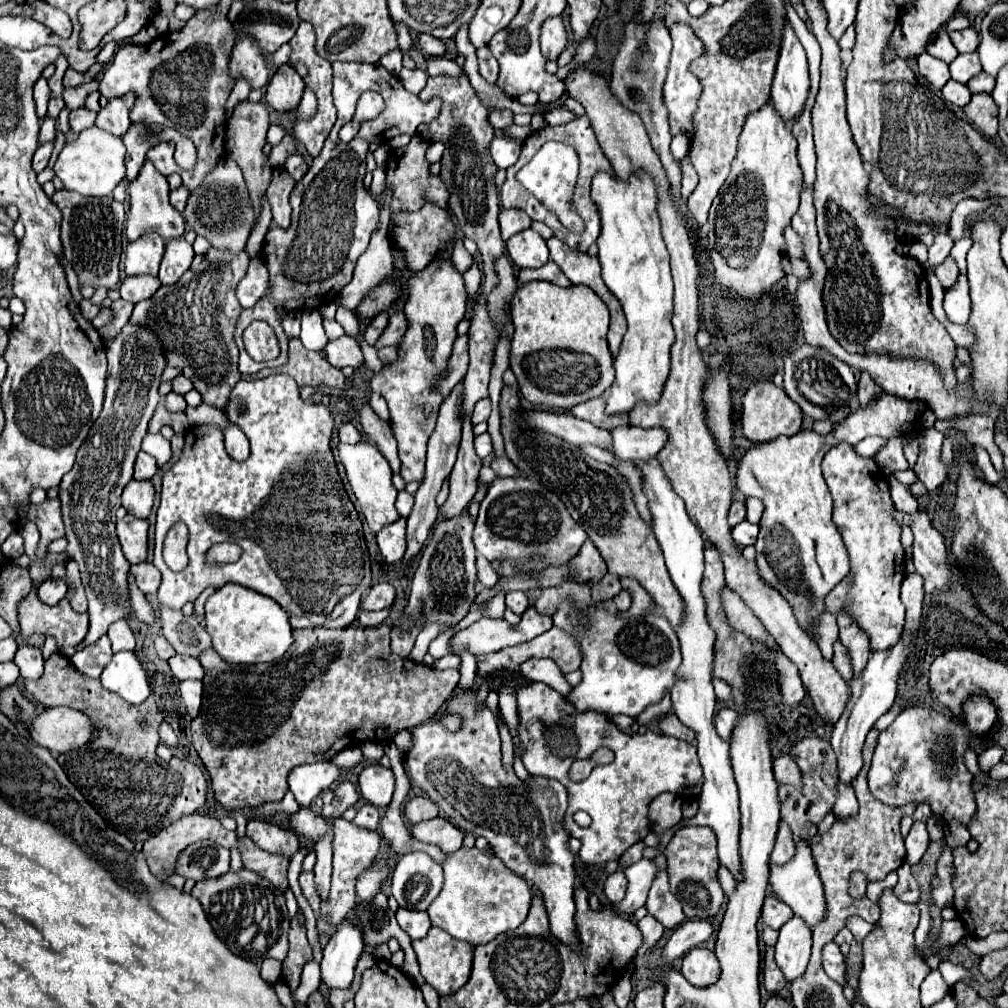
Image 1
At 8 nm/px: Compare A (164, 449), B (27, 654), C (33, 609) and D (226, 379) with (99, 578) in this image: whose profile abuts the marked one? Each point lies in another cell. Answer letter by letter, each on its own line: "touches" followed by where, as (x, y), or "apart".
A: touches (142, 440)
B: apart
C: touches (86, 631)
D: touches (157, 335)

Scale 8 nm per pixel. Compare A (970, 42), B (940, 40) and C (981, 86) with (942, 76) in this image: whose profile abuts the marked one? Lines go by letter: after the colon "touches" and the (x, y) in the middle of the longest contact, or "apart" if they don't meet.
A: apart
B: touches (936, 57)
C: apart

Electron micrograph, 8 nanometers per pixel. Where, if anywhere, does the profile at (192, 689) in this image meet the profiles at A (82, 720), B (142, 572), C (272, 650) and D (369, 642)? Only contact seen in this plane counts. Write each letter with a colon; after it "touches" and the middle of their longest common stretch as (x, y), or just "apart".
A: apart
B: apart
C: apart
D: touches (201, 699)

